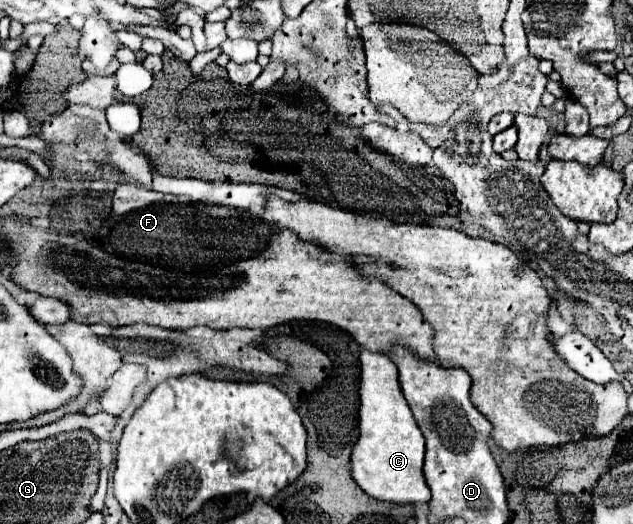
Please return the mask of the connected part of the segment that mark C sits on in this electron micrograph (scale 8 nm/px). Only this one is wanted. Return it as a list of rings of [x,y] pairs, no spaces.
[[[362,349],[362,377],[360,377],[360,437],[352,449],[352,477],[354,481],[374,499],[390,501],[390,503],[428,503],[430,487],[424,479],[424,435],[418,429],[412,411],[402,395],[402,387],[398,381],[398,367],[392,363],[388,355],[372,353]]]

